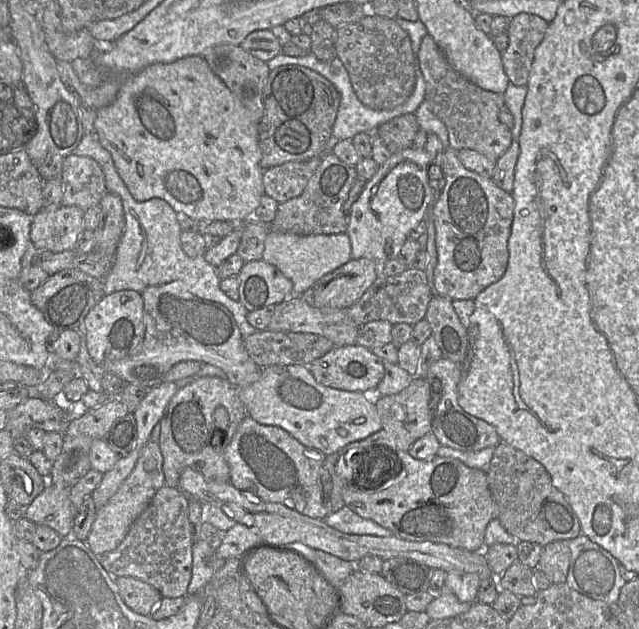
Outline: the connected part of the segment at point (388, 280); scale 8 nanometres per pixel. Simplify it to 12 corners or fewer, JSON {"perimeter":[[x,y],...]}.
{"perimeter":[[425,271],[379,275],[348,308],[359,327],[413,326],[432,295]]}

